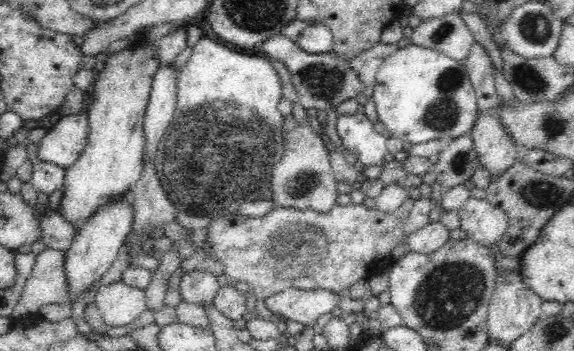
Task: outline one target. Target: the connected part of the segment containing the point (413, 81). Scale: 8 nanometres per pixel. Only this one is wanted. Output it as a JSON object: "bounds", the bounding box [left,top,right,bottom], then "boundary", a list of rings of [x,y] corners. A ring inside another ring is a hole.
{"bounds":[371,43,479,144],"boundary":[[[414,43],[400,48],[382,62],[371,98],[375,102],[380,122],[390,131],[391,137],[403,140],[404,144],[421,144],[447,136],[458,138],[471,130],[479,117],[476,93],[464,64]]]}

